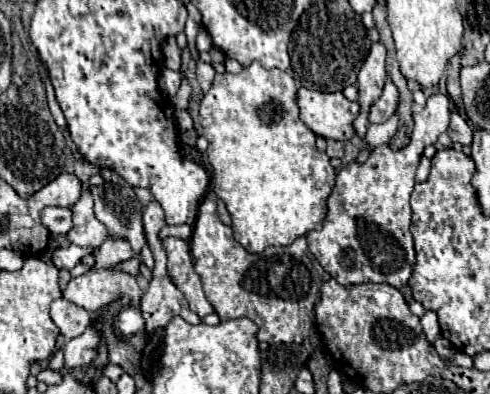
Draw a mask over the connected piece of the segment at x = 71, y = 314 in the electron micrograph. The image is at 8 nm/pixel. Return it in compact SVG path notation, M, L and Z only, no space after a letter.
M57 298L51 302L51 320L57 324L61 334L71 340L83 332L83 328L89 324L91 316L87 310L71 304L65 298Z

